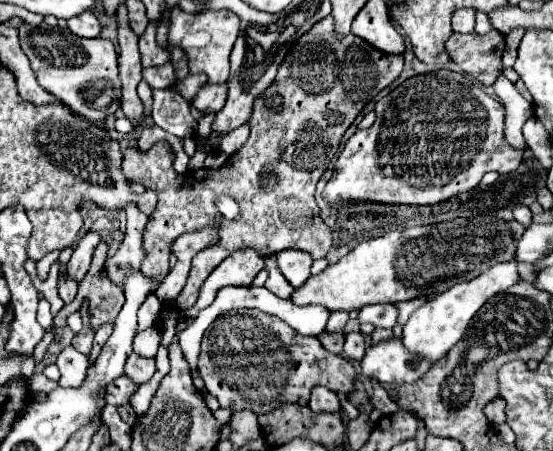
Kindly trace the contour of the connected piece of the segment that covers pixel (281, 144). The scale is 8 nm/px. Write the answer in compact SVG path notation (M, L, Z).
M327 16L327 18L319 20L309 32L299 36L297 42L293 44L293 48L287 52L287 58L283 60L275 82L265 92L261 92L261 96L257 96L253 102L253 112L249 118L249 140L219 170L201 168L201 170L187 170L185 174L177 174L173 170L175 156L171 156L165 146L155 144L145 154L141 154L139 148L129 148L123 158L125 176L143 184L145 188L155 190L155 194L159 196L157 208L149 216L149 222L143 232L145 258L141 262L141 272L163 281L170 271L171 244L175 242L177 236L191 232L191 230L205 228L207 224L211 224L215 220L215 216L219 214L215 208L217 194L231 194L237 200L241 214L231 222L223 220L221 230L219 230L221 240L215 246L201 250L201 254L197 254L193 258L193 266L189 272L185 290L177 296L177 304L181 310L187 310L197 302L201 282L213 272L215 266L221 264L221 260L225 256L229 256L235 250L255 250L263 258L267 258L281 250L295 248L295 250L307 252L313 260L325 258L331 248L331 230L319 218L319 208L317 208L317 202L313 196L315 186L317 186L319 178L323 176L323 172L327 170L329 162L333 160L333 154L337 156L345 130L353 124L353 120L363 110L363 106L375 94L379 94L383 88L387 88L401 74L401 70L403 70L403 58L381 56L381 54L377 54L377 50L373 50L367 42L361 42L361 38L357 38L357 36L335 34L333 18Z

